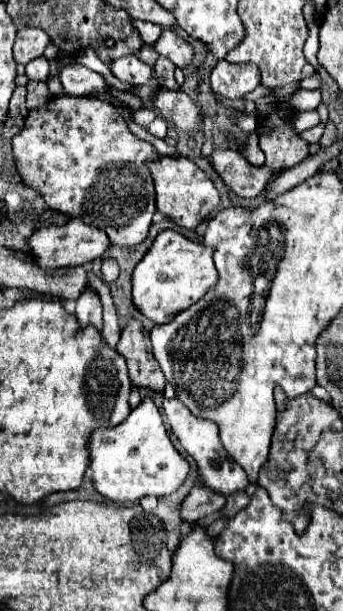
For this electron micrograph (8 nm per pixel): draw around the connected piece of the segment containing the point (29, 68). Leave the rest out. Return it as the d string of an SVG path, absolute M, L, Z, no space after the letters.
M37 57L25 65L25 75L31 81L45 81L49 77L49 61L45 57Z

